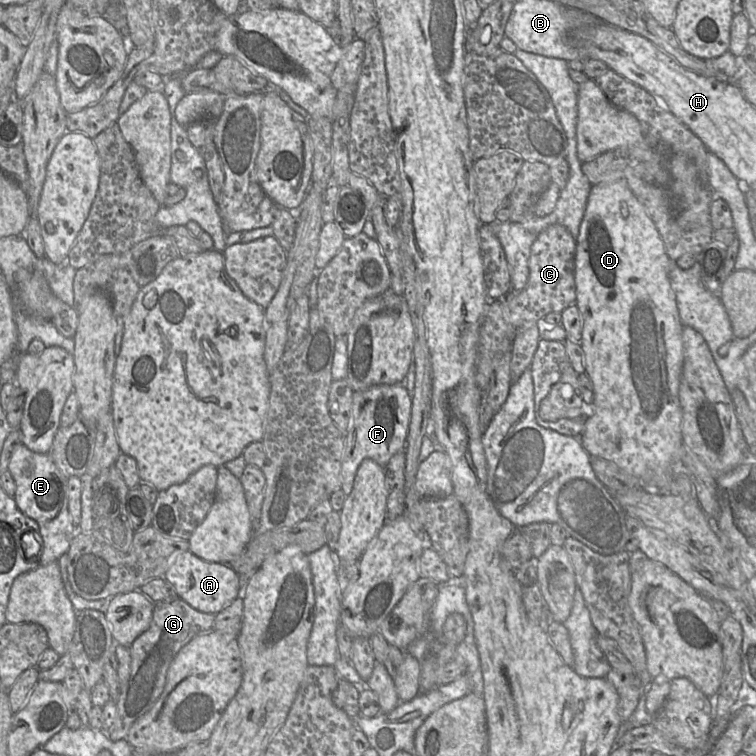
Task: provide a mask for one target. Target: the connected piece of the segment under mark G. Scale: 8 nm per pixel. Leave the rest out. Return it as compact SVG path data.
M180 598L154 604L149 628L130 646L130 676L120 687L114 724L105 732L111 741L126 739L131 726L153 707L163 692L168 668L178 651L195 636L212 630L214 619L214 614L200 612Z

